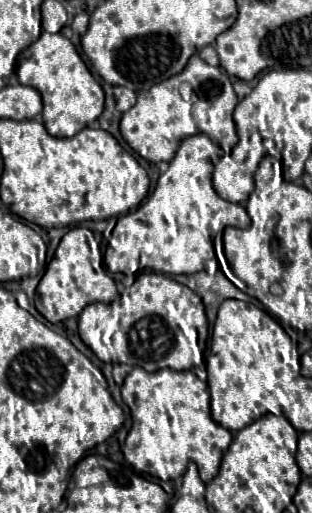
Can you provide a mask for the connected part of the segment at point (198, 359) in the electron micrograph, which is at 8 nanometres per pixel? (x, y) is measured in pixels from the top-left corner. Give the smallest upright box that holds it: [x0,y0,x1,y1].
[79,273,209,371]

